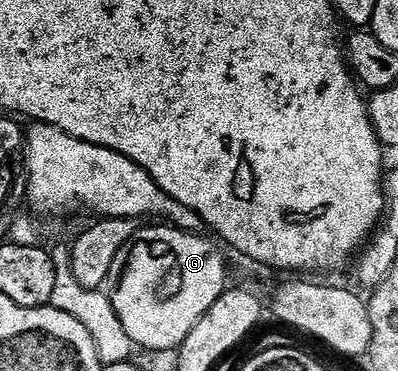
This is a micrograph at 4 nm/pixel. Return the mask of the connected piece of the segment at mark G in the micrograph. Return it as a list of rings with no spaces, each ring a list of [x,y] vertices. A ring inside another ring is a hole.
[[[148,224],[137,229],[136,237],[128,243],[122,254],[122,265],[111,283],[110,297],[114,311],[132,341],[133,347],[144,350],[175,351],[190,336],[190,332],[210,312],[210,308],[223,296],[228,278],[224,267],[224,258],[220,255],[221,247],[211,237],[199,234],[188,234],[167,224]]]

